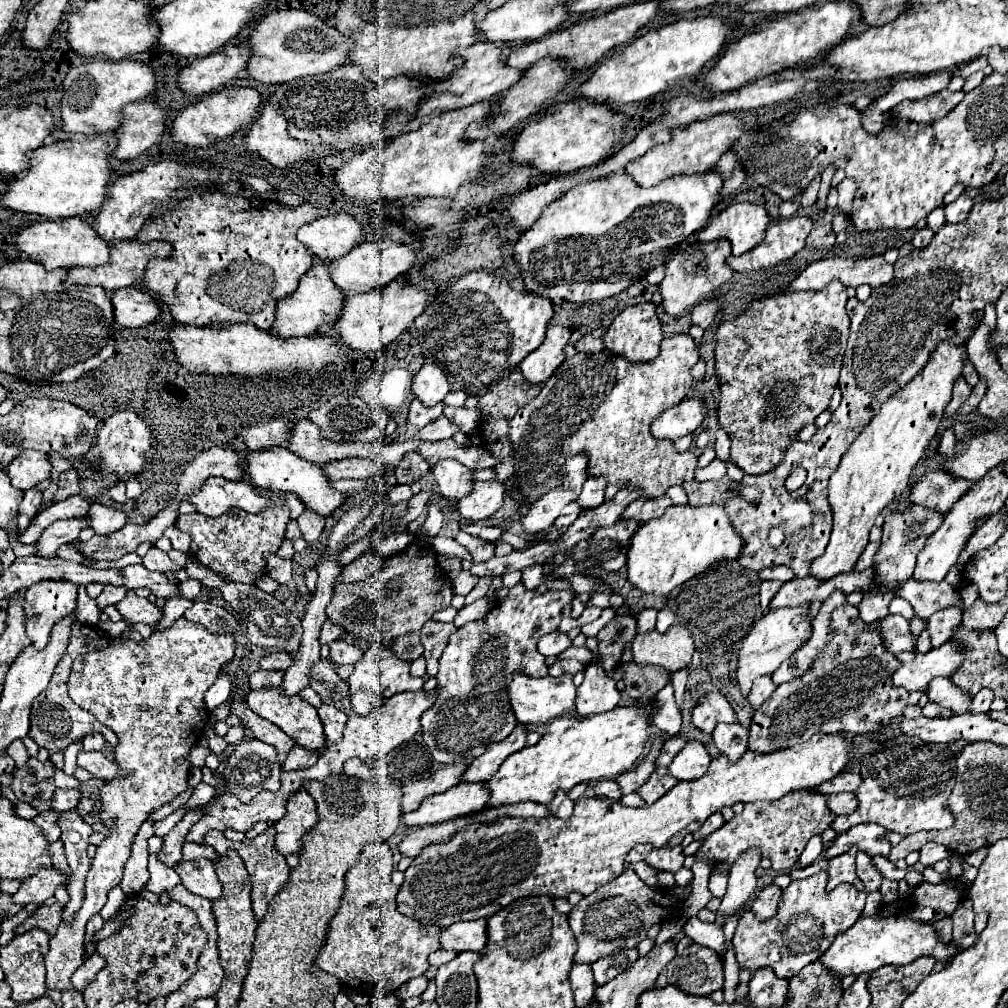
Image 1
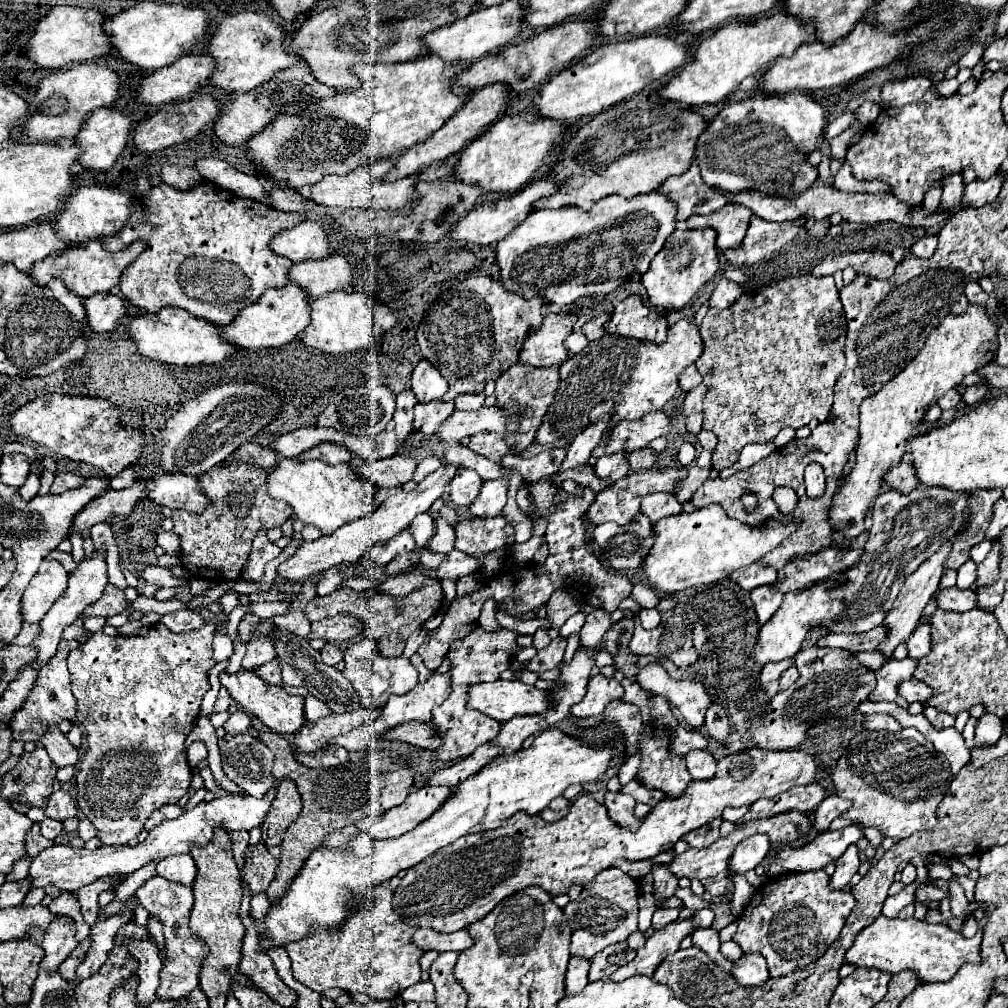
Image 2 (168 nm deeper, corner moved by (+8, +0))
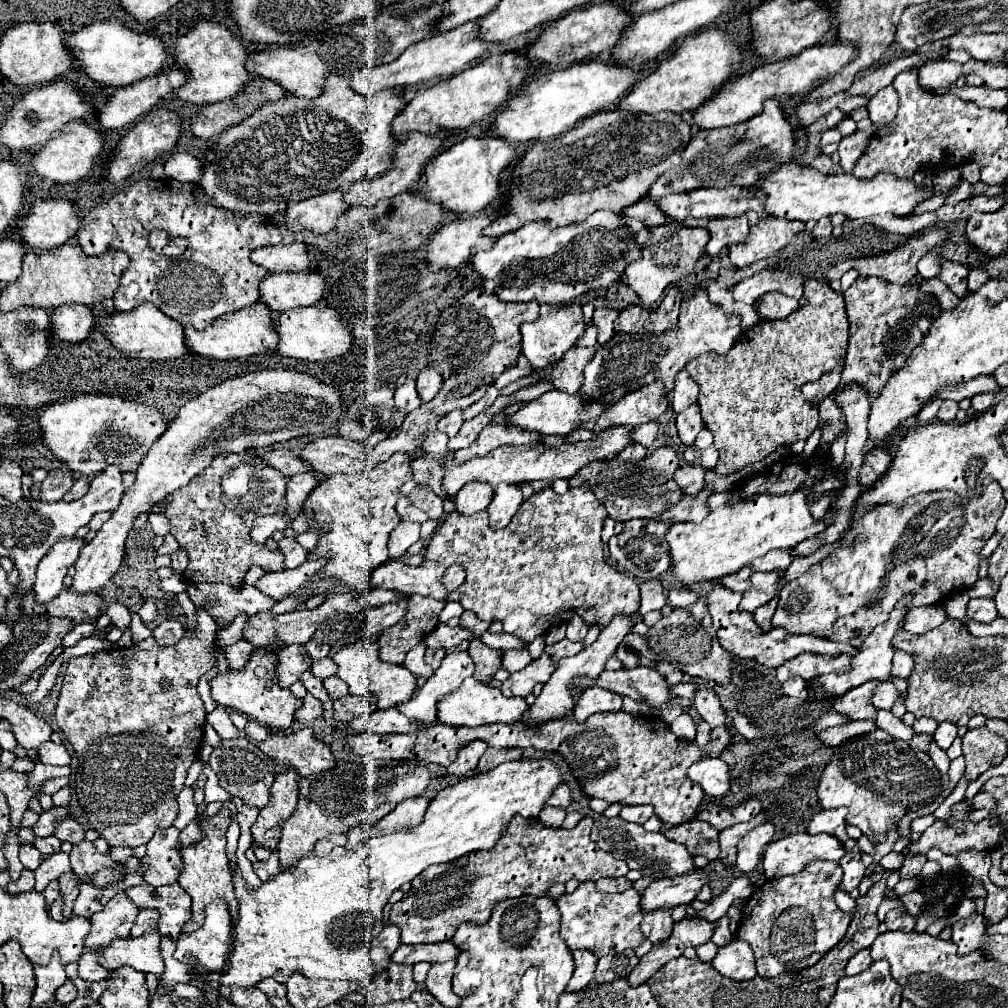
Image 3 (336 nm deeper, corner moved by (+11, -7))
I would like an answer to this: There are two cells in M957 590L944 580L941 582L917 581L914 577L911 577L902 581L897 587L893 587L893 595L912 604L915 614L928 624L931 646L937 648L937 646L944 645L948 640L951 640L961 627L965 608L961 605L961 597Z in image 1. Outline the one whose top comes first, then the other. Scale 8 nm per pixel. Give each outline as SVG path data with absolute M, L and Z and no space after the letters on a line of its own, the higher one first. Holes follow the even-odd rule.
M911 577L893 587L893 595L907 600L912 604L915 614L927 621L935 612L948 606L961 605L961 597L957 590L944 580L917 581Z
M953 605L932 614L932 617L926 621L932 647L937 648L951 640L961 627L964 610L962 605Z

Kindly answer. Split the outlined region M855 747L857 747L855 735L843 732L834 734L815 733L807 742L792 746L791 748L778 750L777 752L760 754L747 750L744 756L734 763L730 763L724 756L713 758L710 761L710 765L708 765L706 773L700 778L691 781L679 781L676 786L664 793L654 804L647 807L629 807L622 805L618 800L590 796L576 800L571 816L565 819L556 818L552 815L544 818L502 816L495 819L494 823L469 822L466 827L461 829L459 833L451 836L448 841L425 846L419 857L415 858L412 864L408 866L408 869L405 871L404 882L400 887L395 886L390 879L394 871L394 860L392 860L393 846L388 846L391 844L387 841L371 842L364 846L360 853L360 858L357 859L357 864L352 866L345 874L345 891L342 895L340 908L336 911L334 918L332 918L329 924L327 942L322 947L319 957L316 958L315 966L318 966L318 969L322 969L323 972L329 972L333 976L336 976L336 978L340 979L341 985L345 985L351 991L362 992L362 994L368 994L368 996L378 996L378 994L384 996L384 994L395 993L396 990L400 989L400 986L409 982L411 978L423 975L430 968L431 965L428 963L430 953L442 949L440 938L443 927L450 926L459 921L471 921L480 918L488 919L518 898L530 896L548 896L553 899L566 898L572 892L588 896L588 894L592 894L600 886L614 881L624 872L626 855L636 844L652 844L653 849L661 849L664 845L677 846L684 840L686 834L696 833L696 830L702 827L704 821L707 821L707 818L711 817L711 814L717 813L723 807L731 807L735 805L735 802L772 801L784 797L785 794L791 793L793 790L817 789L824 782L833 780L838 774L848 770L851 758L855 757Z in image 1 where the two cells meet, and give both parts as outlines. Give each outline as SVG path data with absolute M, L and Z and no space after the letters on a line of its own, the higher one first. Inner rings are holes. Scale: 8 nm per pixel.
M815 733L807 742L777 752L760 754L747 750L734 763L724 756L713 758L700 778L679 781L647 807L629 807L618 800L590 796L576 800L571 816L565 819L552 815L544 818L502 816L494 823L469 822L448 841L425 846L419 857L408 866L404 882L399 887L397 908L407 918L443 928L459 921L488 919L518 898L566 898L572 892L588 896L624 872L626 855L636 844L652 844L653 849L661 849L664 845L677 846L686 834L696 833L711 814L723 807L731 807L735 802L772 801L793 790L817 789L848 770L851 758L855 757L855 747L855 735Z
M377 841L364 846L357 864L345 874L345 891L340 908L329 924L327 942L322 947L315 963L318 969L340 979L341 985L345 985L351 991L368 994L368 996L395 993L411 978L423 975L431 966L428 963L430 953L442 949L440 938L443 928L421 924L412 918L407 918L398 910L399 887L395 886L390 879L394 871L394 860L392 860L394 849L393 846L388 845L391 845L390 842Z

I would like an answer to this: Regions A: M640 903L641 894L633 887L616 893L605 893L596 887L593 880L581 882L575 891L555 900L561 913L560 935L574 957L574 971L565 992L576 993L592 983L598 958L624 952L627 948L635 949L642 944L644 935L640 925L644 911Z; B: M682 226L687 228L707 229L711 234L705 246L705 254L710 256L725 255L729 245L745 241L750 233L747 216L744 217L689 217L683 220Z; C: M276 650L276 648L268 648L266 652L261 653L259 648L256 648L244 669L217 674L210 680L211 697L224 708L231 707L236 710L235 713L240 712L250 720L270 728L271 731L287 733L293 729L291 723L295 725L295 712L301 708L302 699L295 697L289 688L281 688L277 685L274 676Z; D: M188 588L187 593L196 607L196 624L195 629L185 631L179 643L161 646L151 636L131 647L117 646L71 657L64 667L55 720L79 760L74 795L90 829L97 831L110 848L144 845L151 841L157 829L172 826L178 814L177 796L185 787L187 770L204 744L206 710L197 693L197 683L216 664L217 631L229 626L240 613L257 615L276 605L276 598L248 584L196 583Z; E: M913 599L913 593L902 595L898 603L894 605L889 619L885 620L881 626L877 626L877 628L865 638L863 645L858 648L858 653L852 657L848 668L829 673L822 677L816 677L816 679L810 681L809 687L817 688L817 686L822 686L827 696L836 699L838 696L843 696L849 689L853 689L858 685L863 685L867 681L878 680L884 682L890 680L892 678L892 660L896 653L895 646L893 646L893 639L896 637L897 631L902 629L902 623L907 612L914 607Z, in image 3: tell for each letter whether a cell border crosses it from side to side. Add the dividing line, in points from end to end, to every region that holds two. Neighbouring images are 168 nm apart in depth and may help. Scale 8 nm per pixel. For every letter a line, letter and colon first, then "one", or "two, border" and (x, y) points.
A: two, border (572, 952), (576, 949), (584, 948), (598, 957)
B: one
C: one
D: two, border (196, 608), (202, 605), (206, 608), (219, 628)
E: one

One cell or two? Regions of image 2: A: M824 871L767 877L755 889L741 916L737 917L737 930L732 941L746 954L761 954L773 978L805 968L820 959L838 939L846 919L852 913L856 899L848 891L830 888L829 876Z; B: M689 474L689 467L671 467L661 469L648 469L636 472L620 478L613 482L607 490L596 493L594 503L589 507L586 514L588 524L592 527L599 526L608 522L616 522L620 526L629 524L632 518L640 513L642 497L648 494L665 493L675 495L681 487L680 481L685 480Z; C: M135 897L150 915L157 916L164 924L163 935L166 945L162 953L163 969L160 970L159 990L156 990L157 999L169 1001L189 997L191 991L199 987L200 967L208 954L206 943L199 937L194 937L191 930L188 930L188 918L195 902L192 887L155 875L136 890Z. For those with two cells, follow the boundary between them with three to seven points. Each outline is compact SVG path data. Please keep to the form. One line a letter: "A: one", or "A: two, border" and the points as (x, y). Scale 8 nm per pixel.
A: one
B: one
C: one

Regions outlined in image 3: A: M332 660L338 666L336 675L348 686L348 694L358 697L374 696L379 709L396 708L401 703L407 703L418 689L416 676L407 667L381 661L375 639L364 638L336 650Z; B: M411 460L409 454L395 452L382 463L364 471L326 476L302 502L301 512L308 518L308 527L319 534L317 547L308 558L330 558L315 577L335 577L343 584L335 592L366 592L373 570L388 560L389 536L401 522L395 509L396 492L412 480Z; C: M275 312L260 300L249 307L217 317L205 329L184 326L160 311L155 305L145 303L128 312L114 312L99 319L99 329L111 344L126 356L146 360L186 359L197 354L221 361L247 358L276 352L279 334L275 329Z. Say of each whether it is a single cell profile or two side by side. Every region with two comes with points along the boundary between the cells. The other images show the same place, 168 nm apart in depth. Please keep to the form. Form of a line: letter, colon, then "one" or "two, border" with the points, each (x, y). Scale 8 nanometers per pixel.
A: one
B: one
C: two, border (184, 326), (185, 342), (192, 353)

